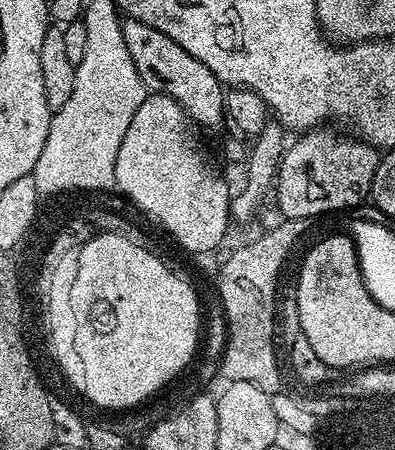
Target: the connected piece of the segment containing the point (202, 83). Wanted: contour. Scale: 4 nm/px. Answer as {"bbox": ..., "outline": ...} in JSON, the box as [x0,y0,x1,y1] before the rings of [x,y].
{"bbox":[122,19,226,128],"outline":[[[137,19],[123,20],[122,37],[126,37],[126,49],[130,49],[130,61],[134,61],[134,69],[138,69],[140,82],[149,92],[161,91],[178,101],[197,128],[216,127],[220,122],[225,122],[226,112],[222,102],[225,88],[220,79],[214,77],[202,61],[198,61],[198,57],[192,57],[186,49],[182,49],[182,45],[178,45],[178,41],[166,37],[166,33],[160,33]]]}

